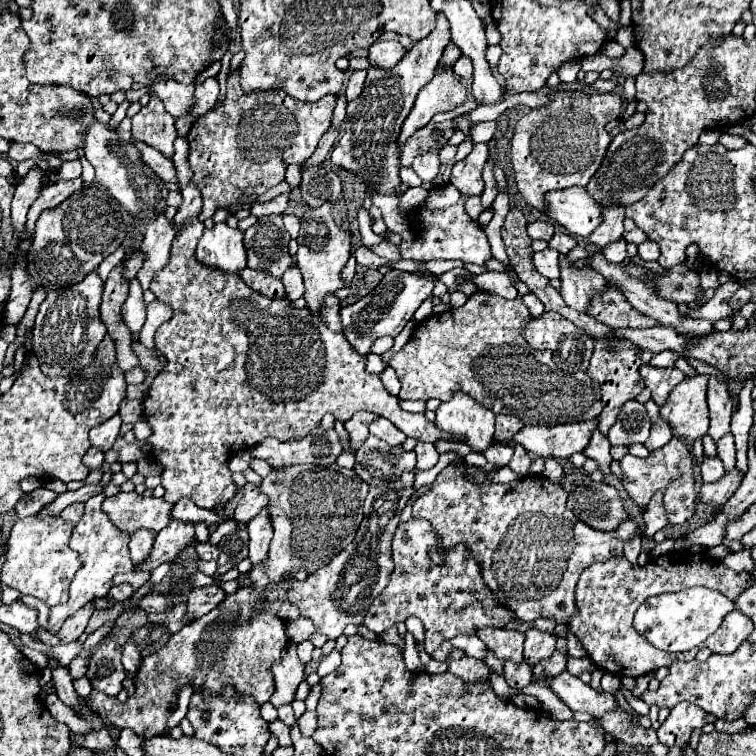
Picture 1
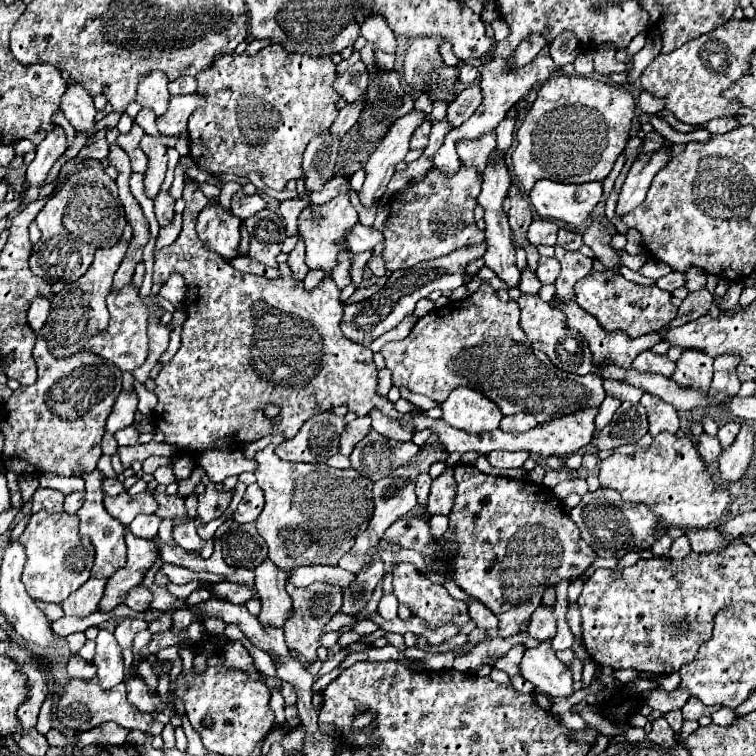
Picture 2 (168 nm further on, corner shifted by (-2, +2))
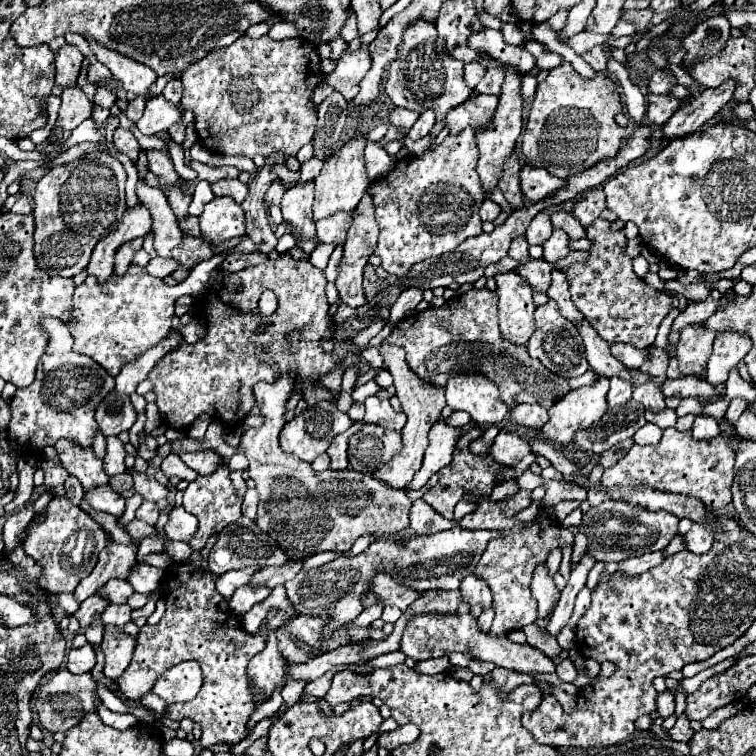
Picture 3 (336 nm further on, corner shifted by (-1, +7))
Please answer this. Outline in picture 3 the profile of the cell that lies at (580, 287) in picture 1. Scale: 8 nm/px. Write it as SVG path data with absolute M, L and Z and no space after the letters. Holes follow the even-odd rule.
M554 229L552 237L544 243L544 259L550 261L552 265L558 265L558 261L568 257L570 253L572 253L570 237L566 237L566 233L562 233L562 229Z

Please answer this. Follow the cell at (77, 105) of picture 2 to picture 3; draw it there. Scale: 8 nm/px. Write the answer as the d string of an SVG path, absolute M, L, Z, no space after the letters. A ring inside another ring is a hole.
M64 45L56 53L56 61L54 61L54 65L56 65L56 85L62 87L62 89L74 87L82 61L84 61L84 55L74 45Z

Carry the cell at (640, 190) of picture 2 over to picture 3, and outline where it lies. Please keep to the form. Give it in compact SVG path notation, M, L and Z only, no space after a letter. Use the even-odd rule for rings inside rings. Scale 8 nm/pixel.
M726 81L726 85L720 85L716 89L706 89L700 97L692 97L690 103L682 109L678 109L664 125L664 139L662 147L666 147L672 139L686 137L694 131L698 131L706 121L714 117L718 109L722 109L734 93L734 81Z

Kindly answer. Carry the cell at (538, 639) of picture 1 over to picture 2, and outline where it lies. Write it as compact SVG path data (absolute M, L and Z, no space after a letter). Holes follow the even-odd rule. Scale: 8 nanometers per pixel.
M541 604L533 616L531 616L531 622L529 622L529 628L527 632L537 638L539 642L541 640L547 640L547 638L553 638L555 632L557 632L557 620L553 616L553 606L545 606Z

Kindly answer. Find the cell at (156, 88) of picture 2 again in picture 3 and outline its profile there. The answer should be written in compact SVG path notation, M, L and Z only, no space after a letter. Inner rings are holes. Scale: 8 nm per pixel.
M86 37L94 55L98 57L100 63L104 63L114 77L118 77L122 83L124 83L124 89L128 93L134 93L134 95L142 95L142 97L152 97L150 95L150 87L156 83L156 73L154 69L134 61L134 59L128 59L128 57L122 57L120 53L114 53L114 51L108 51L108 49L102 49L100 45L96 45L96 41L92 37Z

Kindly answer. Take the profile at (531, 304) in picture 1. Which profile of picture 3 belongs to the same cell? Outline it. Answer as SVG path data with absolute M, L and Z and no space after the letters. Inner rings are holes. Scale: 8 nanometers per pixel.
M516 237L516 239L512 241L512 245L510 245L510 253L508 253L508 255L510 255L512 259L516 259L520 267L522 267L522 265L526 265L526 261L530 259L526 239L524 239L524 237Z

